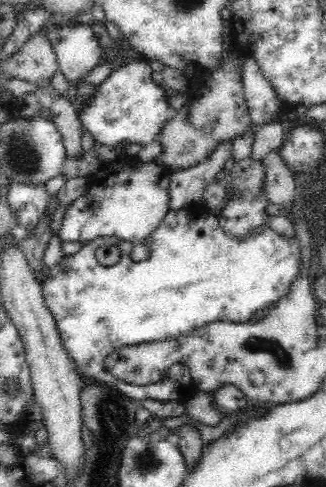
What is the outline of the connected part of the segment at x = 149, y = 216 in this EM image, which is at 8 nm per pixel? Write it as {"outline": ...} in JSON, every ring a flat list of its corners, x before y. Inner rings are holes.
{"outline":[[124,156,119,162,108,163,100,170,90,174,89,190,86,195,73,201,64,213,61,229,58,232,59,240,70,243,80,241,86,244,94,238,117,237,121,240,131,242,131,260,135,263,146,261,150,257,150,250,146,245,146,238,158,229,166,213,170,211,168,204,168,171,154,163,140,163,135,157]]}

